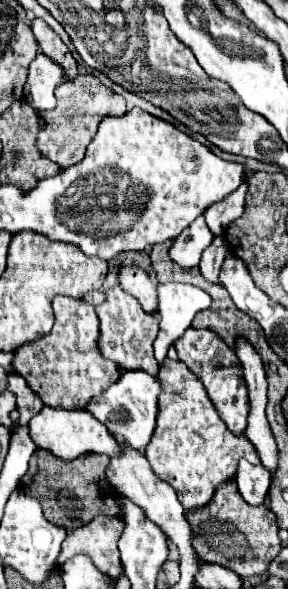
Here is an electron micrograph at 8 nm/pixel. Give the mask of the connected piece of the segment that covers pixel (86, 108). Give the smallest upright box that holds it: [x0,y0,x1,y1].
[38,76,126,168]

